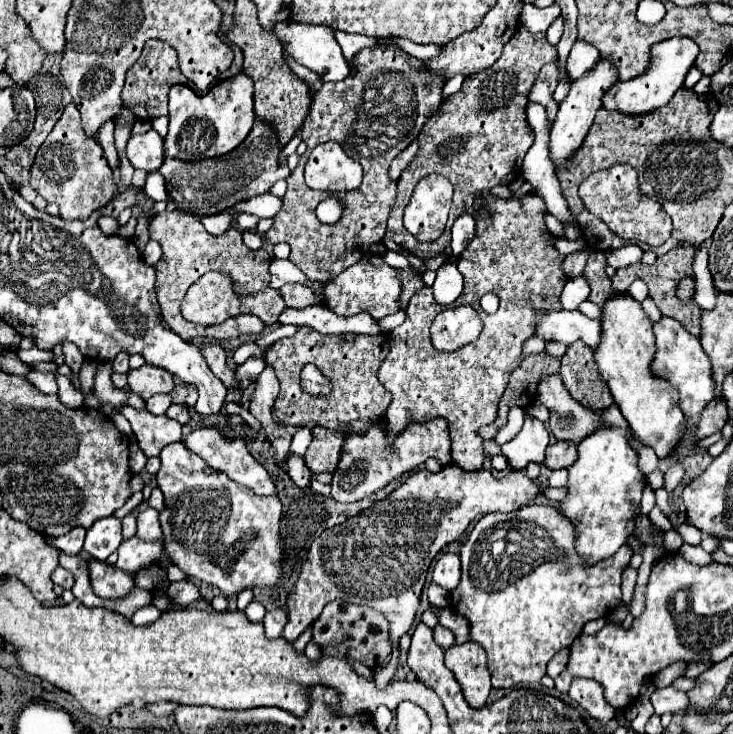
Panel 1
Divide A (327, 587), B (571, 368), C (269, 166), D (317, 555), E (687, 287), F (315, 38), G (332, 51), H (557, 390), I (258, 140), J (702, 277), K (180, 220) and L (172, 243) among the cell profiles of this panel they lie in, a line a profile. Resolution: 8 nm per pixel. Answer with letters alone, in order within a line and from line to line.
A D
B
C I
E
F G
H
J
K L

